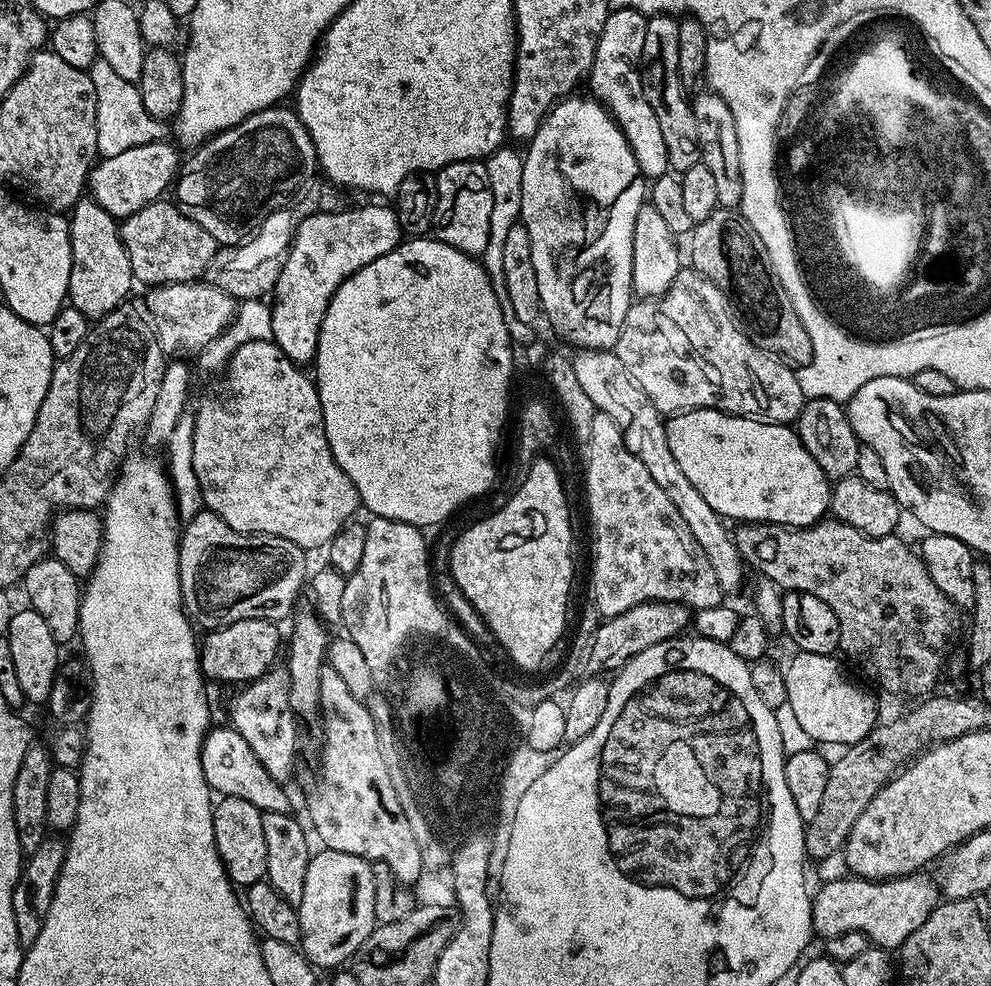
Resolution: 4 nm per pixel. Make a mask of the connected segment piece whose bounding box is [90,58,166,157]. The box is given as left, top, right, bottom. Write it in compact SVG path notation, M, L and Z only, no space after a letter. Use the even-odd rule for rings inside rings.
M105 60L92 63L90 75L96 91L96 125L98 126L98 153L101 157L123 154L134 146L146 146L155 140L164 140L165 121L156 120L142 106L142 94L133 81L122 78Z

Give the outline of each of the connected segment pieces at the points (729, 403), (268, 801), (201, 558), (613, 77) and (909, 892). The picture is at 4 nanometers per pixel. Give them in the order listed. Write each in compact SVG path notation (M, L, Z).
M681 270L664 295L633 302L626 322L622 322L614 351L622 358L622 366L634 374L634 382L646 390L646 398L650 398L662 414L713 408L732 416L751 416L769 424L791 425L804 409L806 397L802 394L802 386L798 386L796 372L752 341L738 323L724 292L695 270Z
M231 726L225 728L209 727L202 742L202 774L206 778L209 788L220 796L246 798L254 802L256 807L270 812L288 812L288 792L281 781L270 778L266 766L258 762L258 754L250 750L246 738L238 734L238 730Z
M201 510L183 525L180 534L180 593L184 599L184 611L201 629L225 628L243 620L270 620L291 617L300 597L300 587L305 587L305 549L286 542L286 538L273 536L248 536L234 530L218 518L218 514Z
M612 8L609 11L602 26L602 34L598 38L598 50L594 54L592 70L586 77L586 84L592 87L591 95L614 117L630 150L634 150L640 175L654 181L670 169L666 158L666 142L662 139L662 129L658 126L654 106L650 106L650 102L646 102L646 94L642 94L640 59L646 38L647 21L647 16L633 8Z
M923 871L914 872L910 876L896 876L892 880L877 880L875 882L866 880L863 878L857 878L851 874L846 875L844 879L836 881L826 881L819 885L820 889L815 889L814 895L812 896L812 926L817 937L827 938L829 936L841 936L843 932L860 932L863 936L867 936L869 941L877 948L883 948L885 950L896 950L899 949L901 944L906 942L906 938L910 938L910 934L914 934L914 930L918 930L918 926L922 926L922 922L926 922L926 918L930 918L930 914L936 905L941 903L942 893L940 891L940 885L935 879L932 880Z

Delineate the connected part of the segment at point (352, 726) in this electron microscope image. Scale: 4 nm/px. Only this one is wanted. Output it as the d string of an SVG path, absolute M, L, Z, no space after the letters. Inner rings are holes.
M329 667L320 677L320 711L324 718L324 753L320 756L320 781L316 784L316 793L308 804L312 815L310 827L318 834L320 844L330 850L342 850L346 854L361 856L363 860L385 864L396 876L397 881L405 886L412 886L421 875L421 860L417 845L409 824L400 813L393 795L390 760L380 751L377 741L378 720L368 713L369 705L350 694L346 682L338 675L338 670Z

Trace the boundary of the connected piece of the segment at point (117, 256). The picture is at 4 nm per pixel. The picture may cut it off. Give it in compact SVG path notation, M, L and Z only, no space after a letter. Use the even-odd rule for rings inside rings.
M82 198L76 207L71 209L68 221L70 246L72 247L72 265L70 266L70 286L67 303L82 310L89 321L95 322L101 316L107 316L115 308L121 307L134 285L132 267L128 251L120 241L120 226L98 202Z

